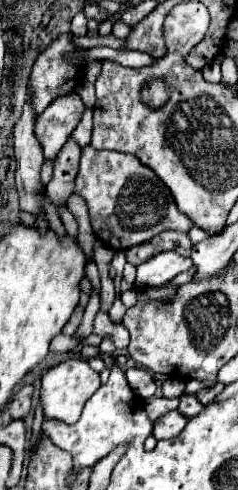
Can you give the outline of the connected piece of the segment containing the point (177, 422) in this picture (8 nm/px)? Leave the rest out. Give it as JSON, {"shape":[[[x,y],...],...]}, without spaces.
{"shape":[[[171,410],[167,414],[163,414],[161,418],[155,420],[155,426],[153,426],[153,436],[157,440],[167,440],[167,438],[173,438],[177,436],[187,424],[187,418],[181,416],[177,410]]]}

